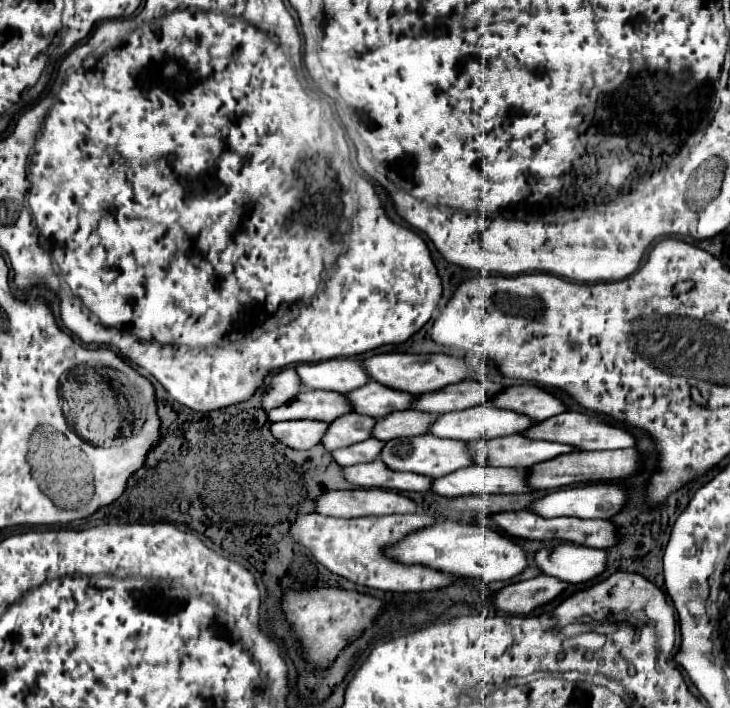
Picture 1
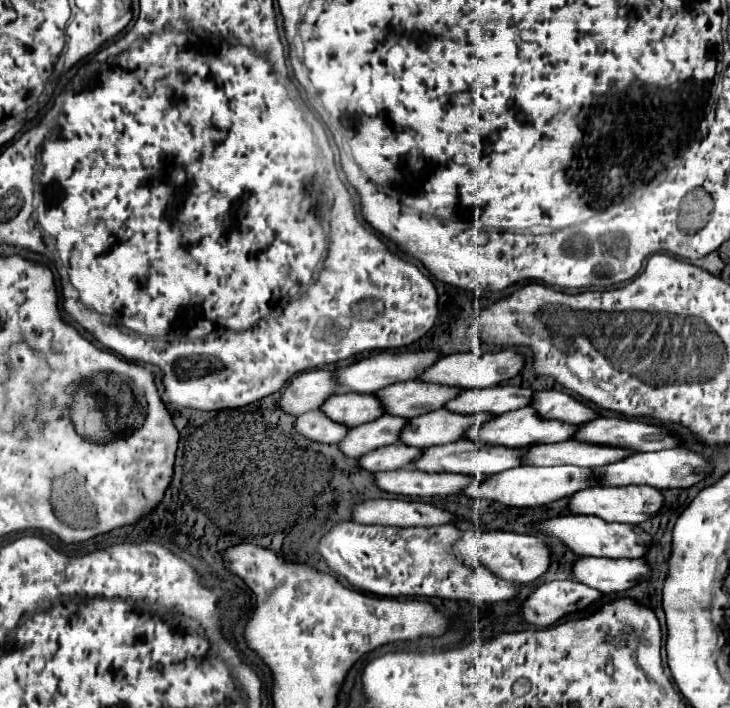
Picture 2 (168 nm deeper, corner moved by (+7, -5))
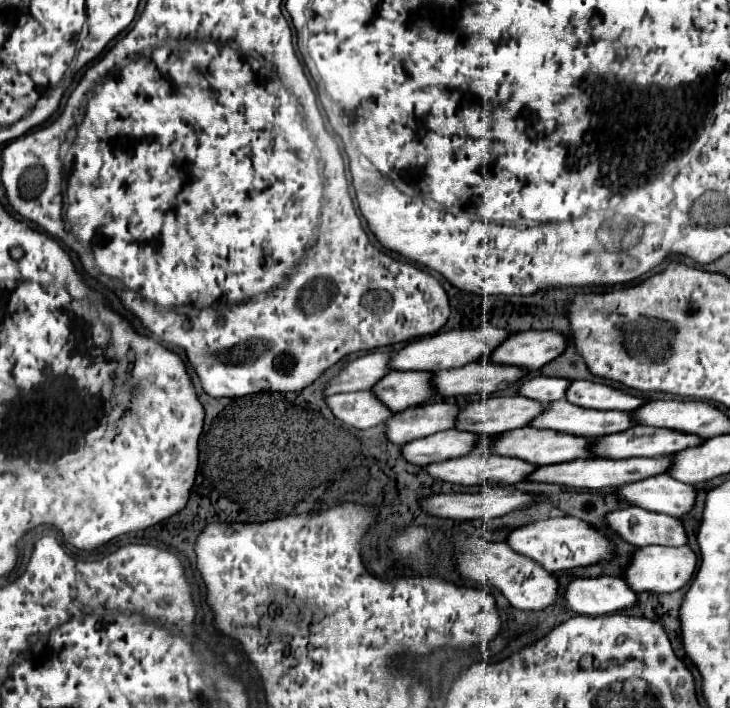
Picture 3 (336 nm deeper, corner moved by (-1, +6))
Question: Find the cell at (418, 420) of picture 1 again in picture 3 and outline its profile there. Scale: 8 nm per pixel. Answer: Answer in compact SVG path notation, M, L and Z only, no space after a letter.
M493 397L481 403L469 403L457 417L457 429L475 431L481 435L499 435L511 429L529 427L543 413L539 401L527 397Z

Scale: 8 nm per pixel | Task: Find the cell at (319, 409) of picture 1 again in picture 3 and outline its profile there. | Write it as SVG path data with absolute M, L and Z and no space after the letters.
M391 371L373 387L373 391L393 413L399 413L411 405L423 405L431 401L427 377L431 377L431 373Z

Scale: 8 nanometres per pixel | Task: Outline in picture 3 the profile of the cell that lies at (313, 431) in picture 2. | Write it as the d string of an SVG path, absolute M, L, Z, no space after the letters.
M371 391L337 393L327 397L327 403L337 419L355 429L369 429L381 425L387 421L387 417L393 415L389 409L383 409L383 405L375 401L375 397L371 397Z

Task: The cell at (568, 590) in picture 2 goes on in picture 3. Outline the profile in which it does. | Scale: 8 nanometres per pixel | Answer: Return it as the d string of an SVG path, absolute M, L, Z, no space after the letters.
M619 577L573 579L565 601L579 615L611 615L633 609L637 605L637 593Z

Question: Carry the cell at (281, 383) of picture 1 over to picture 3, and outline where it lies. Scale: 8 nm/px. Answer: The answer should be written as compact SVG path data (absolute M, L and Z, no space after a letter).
M371 351L355 361L351 361L335 379L329 381L325 393L347 393L347 391L361 391L371 389L379 377L385 377L391 369L387 369L387 361L391 361L389 353Z

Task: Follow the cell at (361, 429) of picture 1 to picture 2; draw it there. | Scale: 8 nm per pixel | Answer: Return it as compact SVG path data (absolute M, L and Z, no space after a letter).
M383 414L373 422L365 422L361 426L349 428L347 436L337 446L345 456L359 458L375 448L399 442L399 434L405 424L407 424L407 420L403 420L403 418Z

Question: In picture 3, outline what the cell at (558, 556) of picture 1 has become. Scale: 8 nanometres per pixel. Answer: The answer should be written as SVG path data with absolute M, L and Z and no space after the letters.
M643 547L635 551L635 557L631 565L625 571L625 581L631 585L631 589L639 591L651 591L651 593L673 593L683 589L697 567L697 555L691 547Z

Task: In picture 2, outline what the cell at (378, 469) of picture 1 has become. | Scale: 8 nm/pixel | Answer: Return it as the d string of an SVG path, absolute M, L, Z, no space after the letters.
M399 468L387 472L375 472L373 484L389 494L401 496L449 496L457 494L471 482L481 480L483 476L465 476L465 474L427 474L413 468Z

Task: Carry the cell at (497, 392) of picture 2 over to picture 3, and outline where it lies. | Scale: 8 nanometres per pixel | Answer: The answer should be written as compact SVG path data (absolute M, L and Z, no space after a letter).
M529 377L523 381L521 385L521 395L535 399L543 405L551 403L551 401L559 401L565 399L567 393L567 385L571 385L569 379L557 379L557 377Z

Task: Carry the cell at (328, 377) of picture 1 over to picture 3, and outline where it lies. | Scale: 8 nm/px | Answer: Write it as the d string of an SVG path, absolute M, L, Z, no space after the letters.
M485 325L479 329L453 329L453 331L441 331L423 339L417 339L413 343L409 343L407 347L393 351L391 353L391 369L397 371L443 371L443 369L455 369L455 367L463 367L467 363L473 361L483 361L489 359L489 355L511 335L511 331L501 329L501 327L493 327L493 325Z

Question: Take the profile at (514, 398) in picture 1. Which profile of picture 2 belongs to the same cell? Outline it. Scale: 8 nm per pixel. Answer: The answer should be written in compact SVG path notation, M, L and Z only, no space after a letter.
M543 390L535 392L531 400L531 408L539 410L539 416L549 418L549 420L563 420L567 424L585 424L593 418L597 418L597 412L583 406L579 400L565 392L557 390Z

